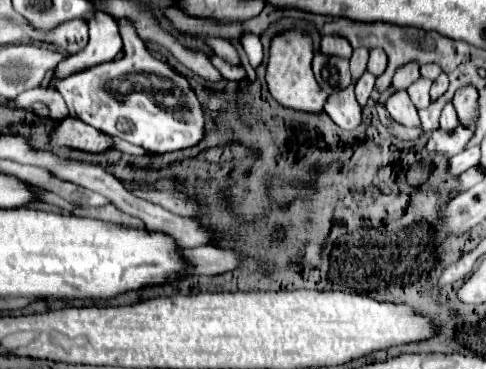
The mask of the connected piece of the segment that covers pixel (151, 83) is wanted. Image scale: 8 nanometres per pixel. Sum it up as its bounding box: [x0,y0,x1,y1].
[58,19,206,154]

